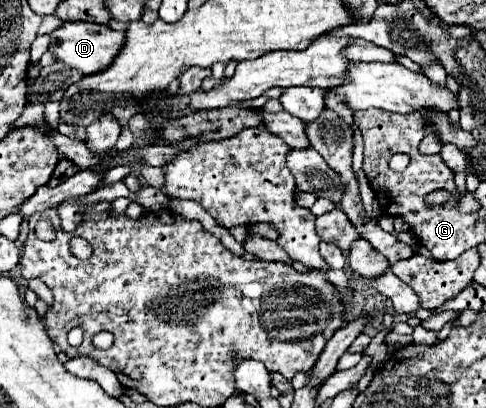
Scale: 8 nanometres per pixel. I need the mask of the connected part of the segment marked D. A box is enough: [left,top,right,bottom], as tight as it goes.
[49,23,125,75]

